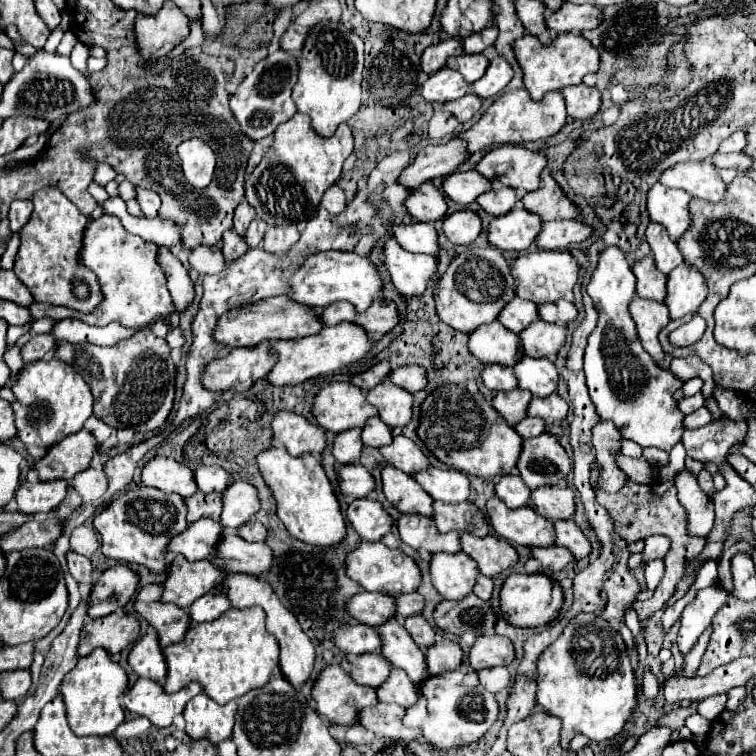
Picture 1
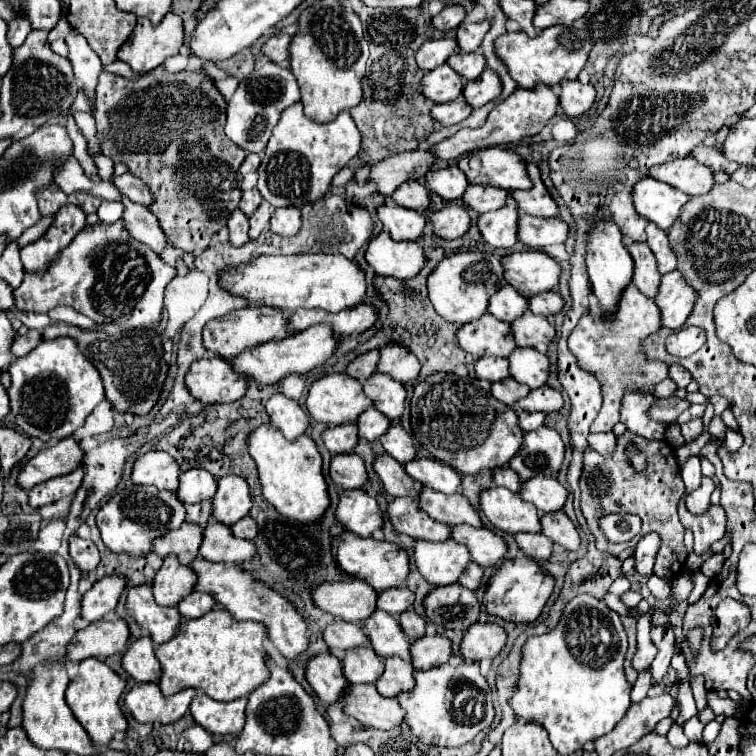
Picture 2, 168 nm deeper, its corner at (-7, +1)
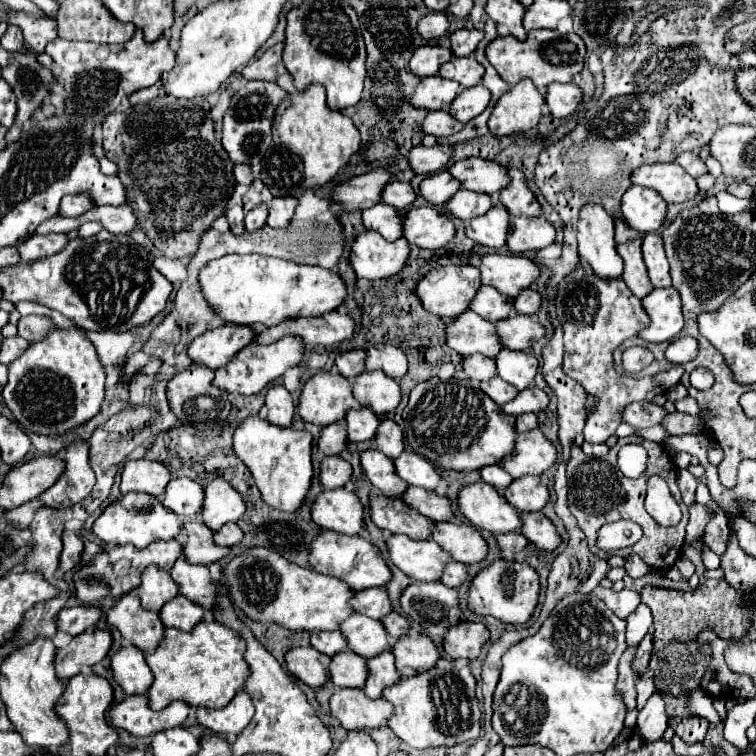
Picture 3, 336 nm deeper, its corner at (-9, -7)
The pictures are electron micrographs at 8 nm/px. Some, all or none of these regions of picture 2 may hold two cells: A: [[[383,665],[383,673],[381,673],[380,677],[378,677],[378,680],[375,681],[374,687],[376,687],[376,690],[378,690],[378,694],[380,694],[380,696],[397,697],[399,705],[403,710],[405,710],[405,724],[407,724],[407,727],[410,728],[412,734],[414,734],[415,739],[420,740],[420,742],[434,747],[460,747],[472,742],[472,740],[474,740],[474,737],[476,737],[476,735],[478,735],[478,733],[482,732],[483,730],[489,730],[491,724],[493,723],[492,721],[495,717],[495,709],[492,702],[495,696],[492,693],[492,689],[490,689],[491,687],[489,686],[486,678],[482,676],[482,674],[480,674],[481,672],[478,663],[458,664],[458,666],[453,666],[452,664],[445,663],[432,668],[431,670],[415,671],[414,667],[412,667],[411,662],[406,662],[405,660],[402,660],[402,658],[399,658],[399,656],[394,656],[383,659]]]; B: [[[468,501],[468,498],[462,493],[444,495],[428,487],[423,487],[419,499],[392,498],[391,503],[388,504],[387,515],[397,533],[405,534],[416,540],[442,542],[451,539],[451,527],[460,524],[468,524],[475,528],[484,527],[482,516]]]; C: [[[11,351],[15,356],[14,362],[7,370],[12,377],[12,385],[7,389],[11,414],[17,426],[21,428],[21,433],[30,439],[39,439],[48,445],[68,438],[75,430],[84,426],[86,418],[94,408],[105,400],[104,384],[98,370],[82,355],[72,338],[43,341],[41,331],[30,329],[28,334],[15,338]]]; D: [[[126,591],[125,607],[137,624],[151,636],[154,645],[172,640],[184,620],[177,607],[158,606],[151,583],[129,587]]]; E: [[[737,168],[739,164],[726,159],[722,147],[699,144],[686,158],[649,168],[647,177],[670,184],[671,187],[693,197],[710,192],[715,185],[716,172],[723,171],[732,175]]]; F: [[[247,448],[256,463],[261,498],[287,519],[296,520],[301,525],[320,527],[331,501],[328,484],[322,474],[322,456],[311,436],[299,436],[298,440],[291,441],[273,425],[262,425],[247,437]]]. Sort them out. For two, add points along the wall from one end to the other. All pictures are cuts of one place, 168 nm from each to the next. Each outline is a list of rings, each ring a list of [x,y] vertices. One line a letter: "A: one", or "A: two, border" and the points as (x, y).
A: two, border (415, 671), (413, 674), (413, 687), (409, 691), (402, 691), (397, 697)
B: two, border (419, 499), (418, 505), (423, 510), (434, 519), (446, 523), (450, 527)
C: two, border (43, 341), (31, 351), (15, 358)
D: one
E: two, border (690, 155), (703, 163), (715, 172)
F: one

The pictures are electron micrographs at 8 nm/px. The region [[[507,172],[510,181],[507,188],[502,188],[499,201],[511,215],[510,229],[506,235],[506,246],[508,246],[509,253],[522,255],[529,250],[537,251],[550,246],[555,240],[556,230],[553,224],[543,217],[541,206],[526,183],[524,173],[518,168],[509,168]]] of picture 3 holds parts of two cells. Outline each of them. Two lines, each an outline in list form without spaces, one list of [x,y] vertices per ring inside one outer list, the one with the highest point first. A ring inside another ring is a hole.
[[[518,168],[507,169],[510,181],[507,188],[500,192],[500,203],[511,217],[541,216],[543,212],[526,183],[524,173]]]
[[[511,217],[510,229],[506,235],[506,246],[511,254],[522,255],[524,252],[537,251],[550,246],[556,236],[553,224],[547,218]]]

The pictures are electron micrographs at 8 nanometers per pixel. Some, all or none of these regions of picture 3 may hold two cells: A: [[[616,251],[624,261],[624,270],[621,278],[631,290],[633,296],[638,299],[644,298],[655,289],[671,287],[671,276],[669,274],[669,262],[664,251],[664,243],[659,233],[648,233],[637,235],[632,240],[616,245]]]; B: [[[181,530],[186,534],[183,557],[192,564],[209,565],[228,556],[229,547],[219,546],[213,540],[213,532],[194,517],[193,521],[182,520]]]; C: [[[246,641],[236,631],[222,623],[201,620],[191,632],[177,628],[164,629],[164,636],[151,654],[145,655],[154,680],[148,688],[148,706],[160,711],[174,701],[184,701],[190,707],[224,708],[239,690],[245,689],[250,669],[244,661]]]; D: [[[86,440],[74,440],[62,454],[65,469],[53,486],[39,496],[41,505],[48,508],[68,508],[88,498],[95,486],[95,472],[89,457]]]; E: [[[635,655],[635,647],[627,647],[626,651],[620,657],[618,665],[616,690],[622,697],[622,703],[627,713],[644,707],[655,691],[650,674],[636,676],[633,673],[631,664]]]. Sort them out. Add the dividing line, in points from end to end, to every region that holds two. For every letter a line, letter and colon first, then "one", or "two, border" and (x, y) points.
A: two, border (643, 235), (641, 241), (642, 259), (645, 264), (647, 278), (654, 289)
B: one
C: one
D: one
E: two, border (636, 676), (634, 678), (634, 685), (636, 688), (637, 708)

